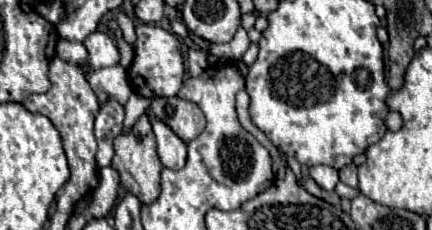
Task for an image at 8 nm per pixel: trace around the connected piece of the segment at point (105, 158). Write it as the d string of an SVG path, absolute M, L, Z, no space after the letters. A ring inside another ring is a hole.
M106 102L100 108L100 114L96 116L96 126L94 126L94 134L98 140L98 154L96 154L98 166L106 166L112 162L112 156L114 156L112 142L114 142L114 136L118 136L122 130L122 120L124 120L124 110L118 102Z

